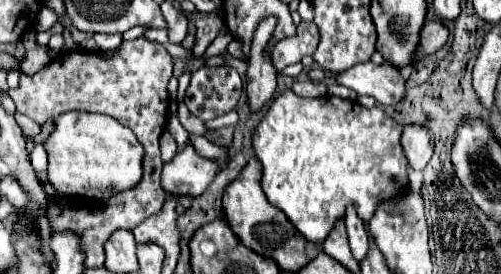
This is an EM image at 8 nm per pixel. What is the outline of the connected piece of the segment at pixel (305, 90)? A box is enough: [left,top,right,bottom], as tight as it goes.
[291,82,327,98]

